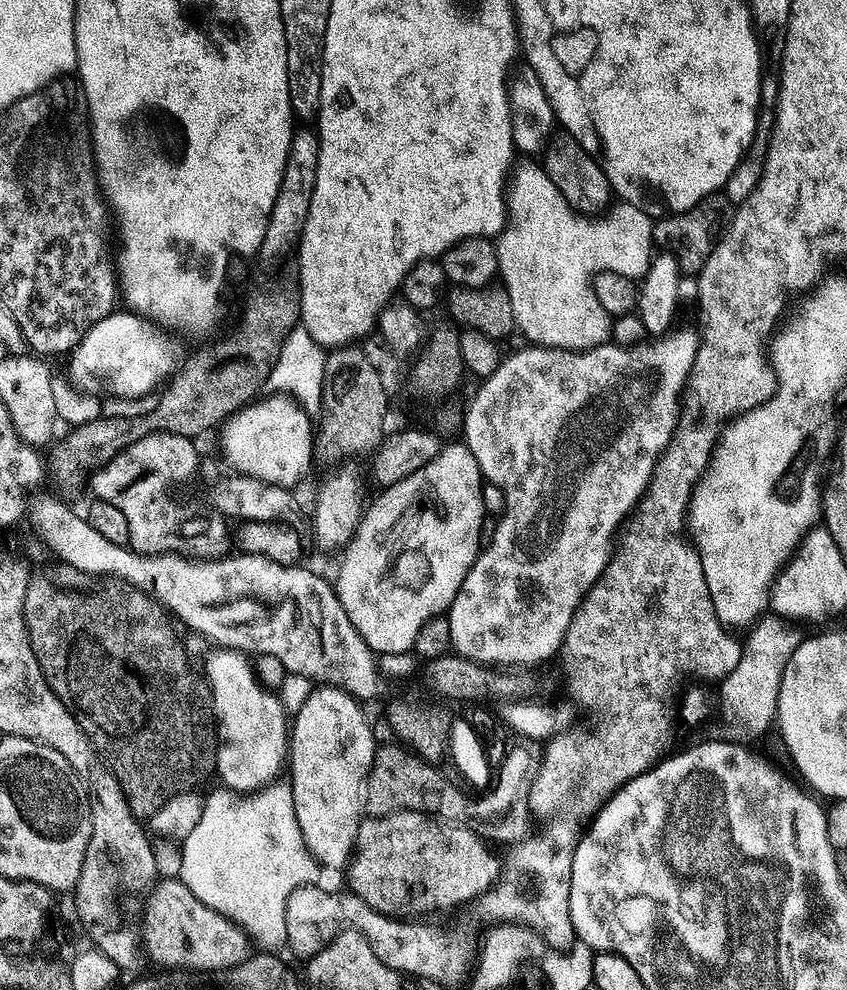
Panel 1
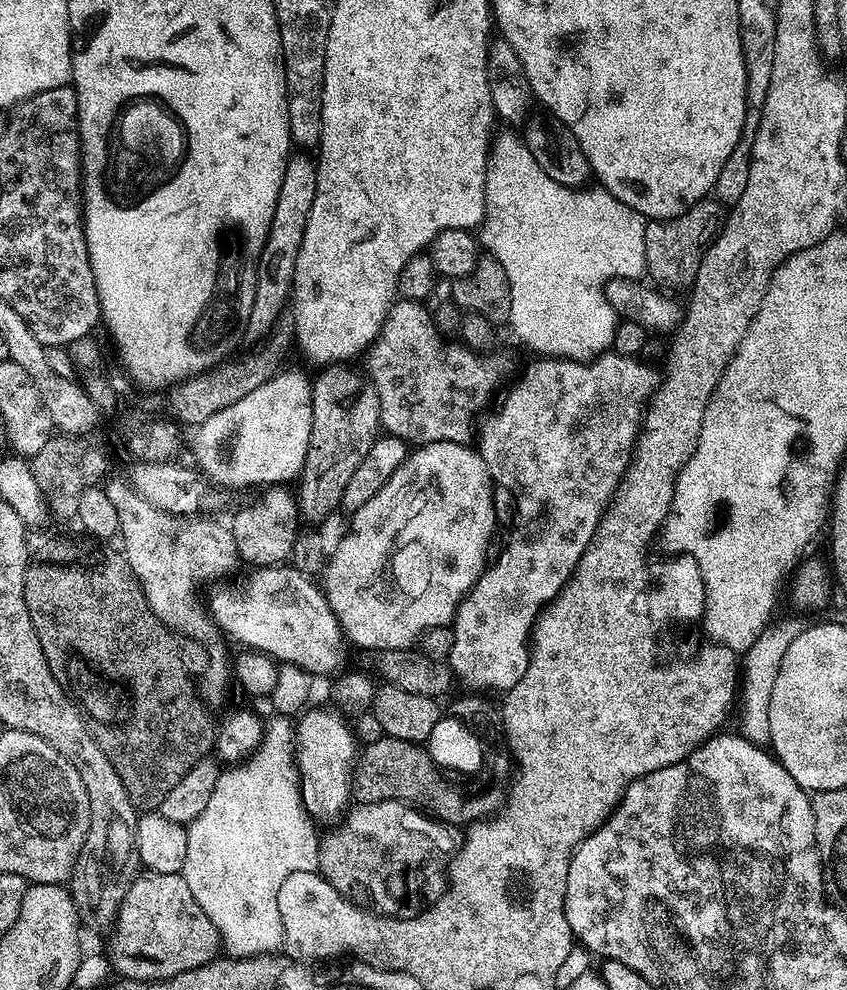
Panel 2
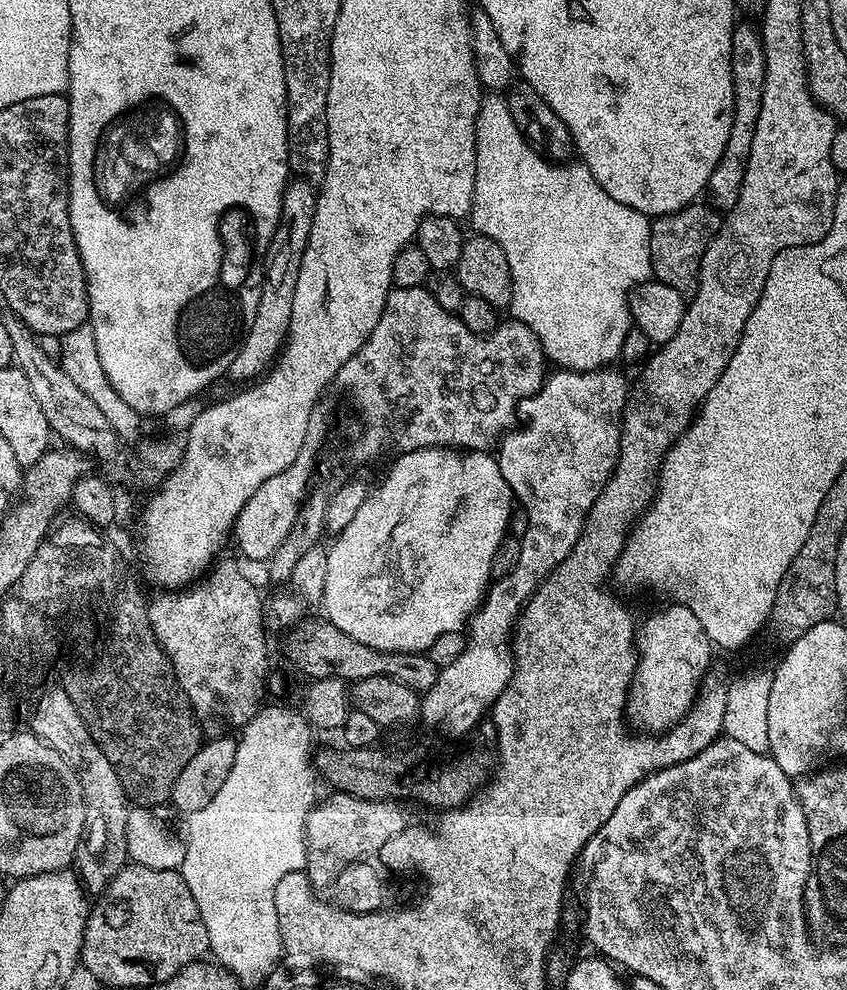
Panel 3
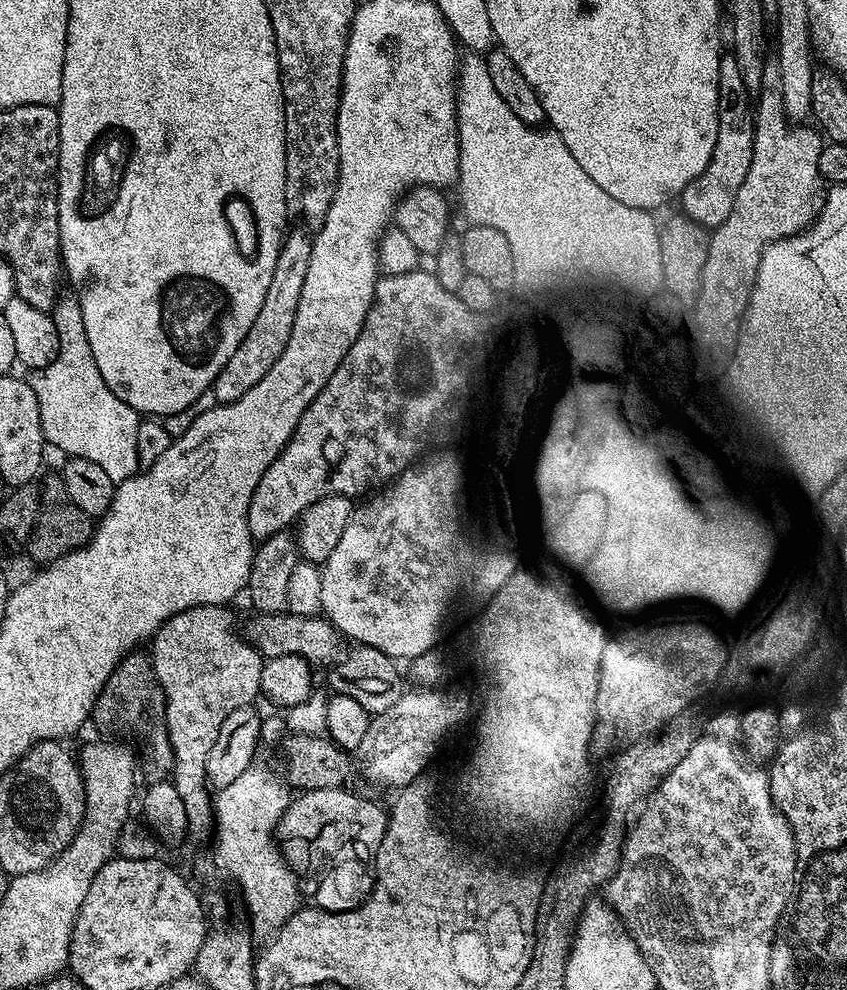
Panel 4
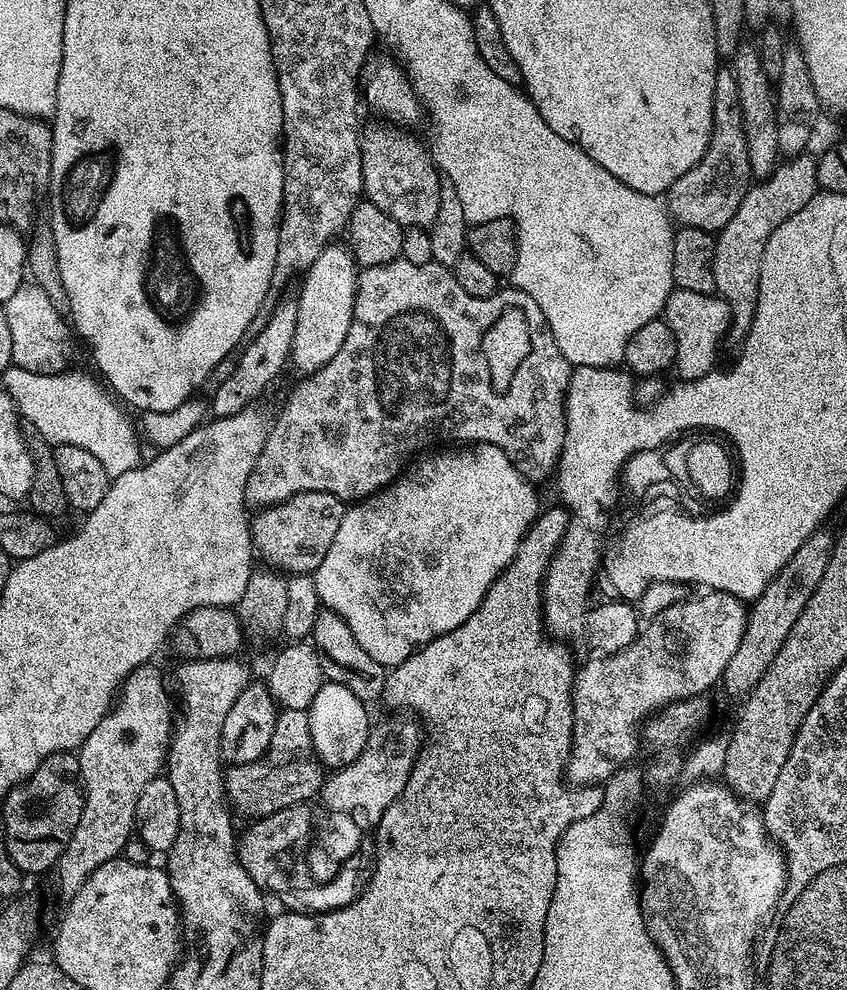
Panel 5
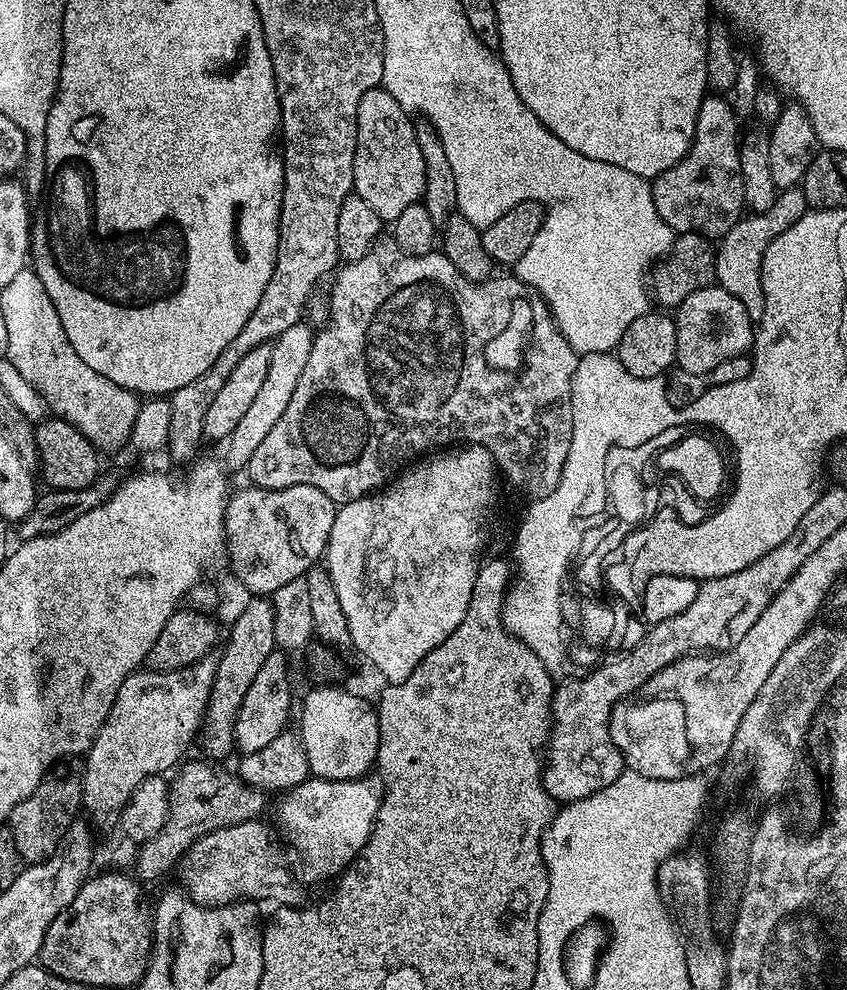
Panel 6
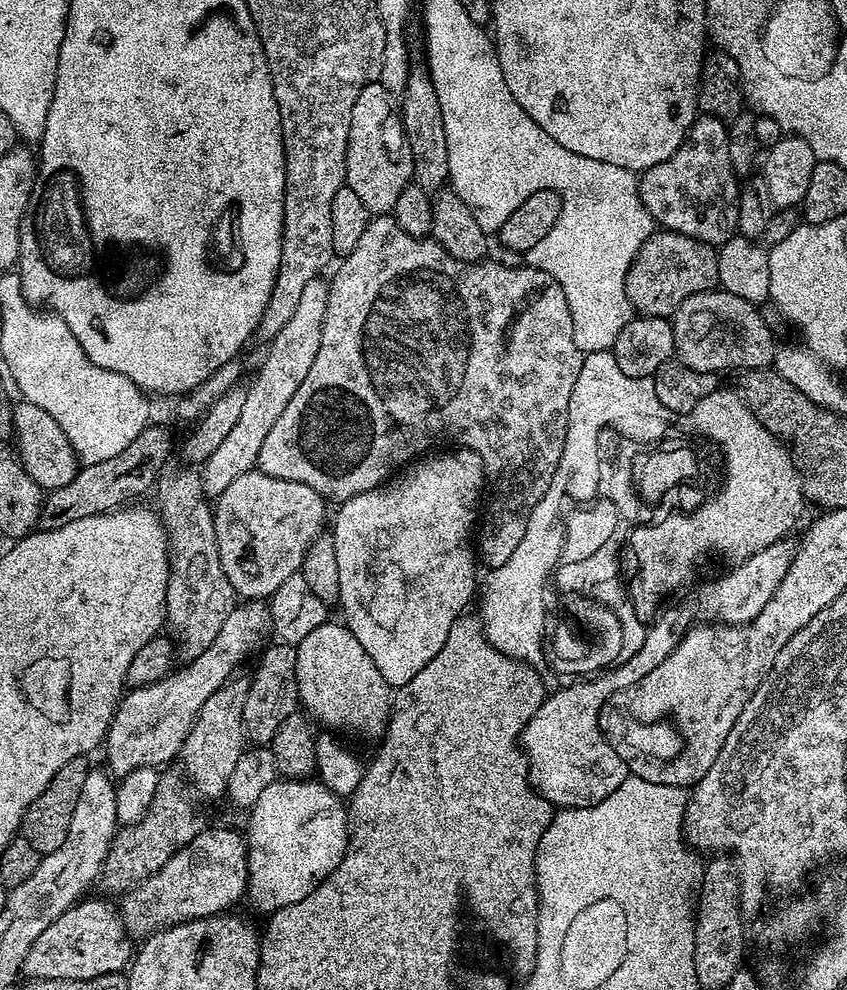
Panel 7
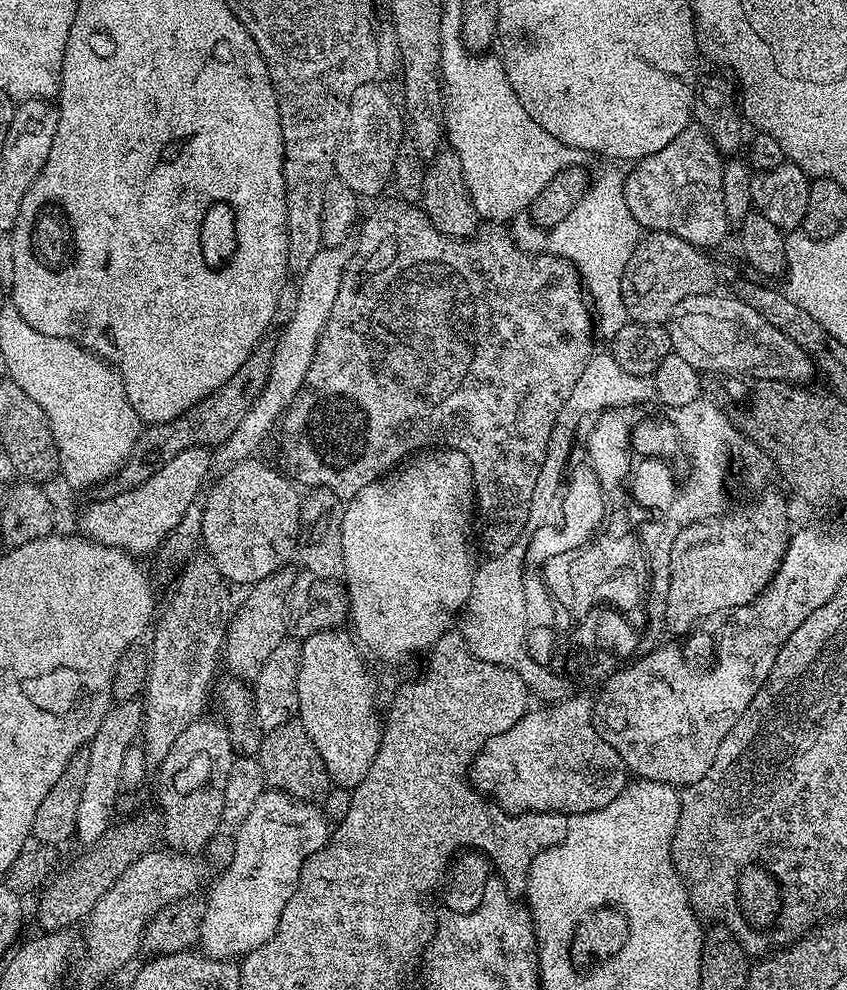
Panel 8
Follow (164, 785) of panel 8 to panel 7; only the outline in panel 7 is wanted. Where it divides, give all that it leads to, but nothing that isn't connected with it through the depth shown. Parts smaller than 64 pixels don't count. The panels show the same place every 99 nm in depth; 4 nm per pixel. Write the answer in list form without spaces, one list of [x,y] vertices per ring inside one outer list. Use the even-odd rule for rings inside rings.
[[[237,674],[218,686],[218,690],[214,690],[214,694],[202,702],[202,710],[198,710],[198,718],[178,757],[179,763],[184,763],[182,772],[187,783],[194,792],[196,787],[197,797],[205,796],[208,800],[216,800],[228,791],[230,774],[234,774],[234,766],[246,750],[242,718],[242,710],[246,710],[246,694],[250,694],[250,679],[247,675]]]

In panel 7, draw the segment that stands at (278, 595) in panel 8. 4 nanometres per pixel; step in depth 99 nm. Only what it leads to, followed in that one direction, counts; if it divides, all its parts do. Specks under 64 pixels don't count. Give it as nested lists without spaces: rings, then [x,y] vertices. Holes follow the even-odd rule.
[[[244,600],[237,603],[234,610],[230,610],[230,618],[226,618],[226,623],[222,625],[222,630],[218,630],[218,638],[198,654],[198,658],[185,663],[182,669],[173,670],[168,675],[163,676],[158,682],[150,686],[141,688],[128,688],[120,697],[120,703],[116,706],[116,712],[112,715],[112,725],[108,727],[108,734],[104,738],[102,753],[108,759],[106,768],[113,777],[121,778],[130,774],[136,768],[152,767],[159,769],[161,766],[168,766],[171,760],[175,761],[180,755],[180,750],[194,722],[198,718],[198,710],[202,710],[202,702],[218,690],[227,680],[231,680],[237,675],[240,663],[248,655],[259,653],[265,647],[266,641],[273,635],[272,615],[268,609],[268,604],[264,600]]]

